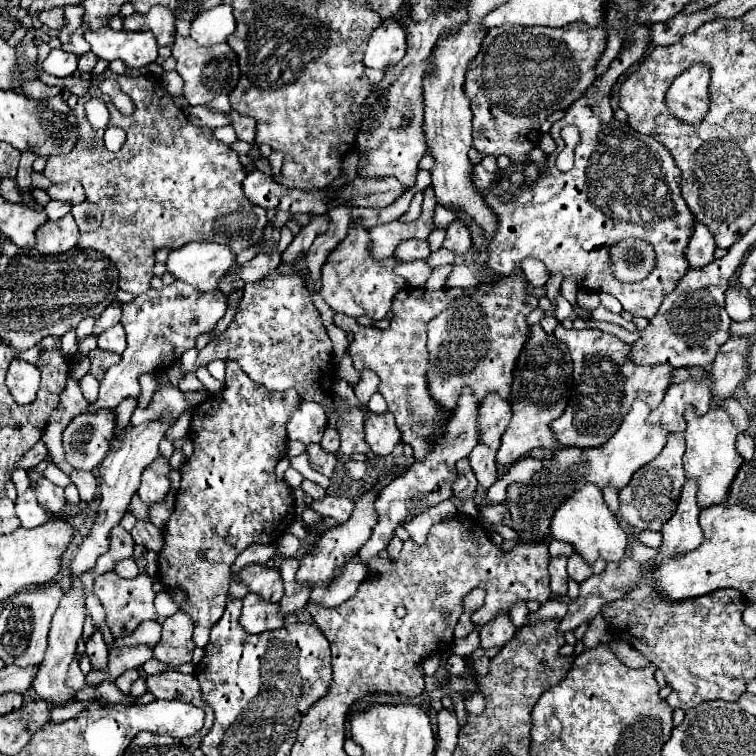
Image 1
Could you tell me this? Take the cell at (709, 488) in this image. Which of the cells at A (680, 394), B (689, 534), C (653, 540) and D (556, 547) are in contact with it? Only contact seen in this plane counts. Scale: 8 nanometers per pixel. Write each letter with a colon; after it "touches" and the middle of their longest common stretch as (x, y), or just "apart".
A: touches (695, 410)
B: touches (696, 489)
C: apart
D: apart

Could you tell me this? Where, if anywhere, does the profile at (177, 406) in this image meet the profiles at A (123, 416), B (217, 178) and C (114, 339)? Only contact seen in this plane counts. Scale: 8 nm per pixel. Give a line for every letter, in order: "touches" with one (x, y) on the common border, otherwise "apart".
A: touches (131, 415)
B: apart
C: apart

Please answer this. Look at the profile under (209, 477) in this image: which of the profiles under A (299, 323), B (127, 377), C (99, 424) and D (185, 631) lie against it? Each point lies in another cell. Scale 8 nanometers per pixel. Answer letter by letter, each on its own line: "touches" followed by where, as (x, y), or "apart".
A: touches (262, 384)
B: apart
C: apart
D: touches (193, 626)

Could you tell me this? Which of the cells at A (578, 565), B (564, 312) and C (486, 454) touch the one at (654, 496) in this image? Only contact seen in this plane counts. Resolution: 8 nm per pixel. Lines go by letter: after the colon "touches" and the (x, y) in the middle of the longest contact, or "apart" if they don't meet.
A: apart
B: apart
C: apart

